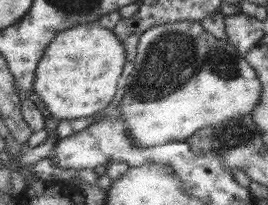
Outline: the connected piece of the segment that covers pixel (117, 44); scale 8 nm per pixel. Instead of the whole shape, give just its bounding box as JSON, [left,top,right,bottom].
[33,22,128,120]

